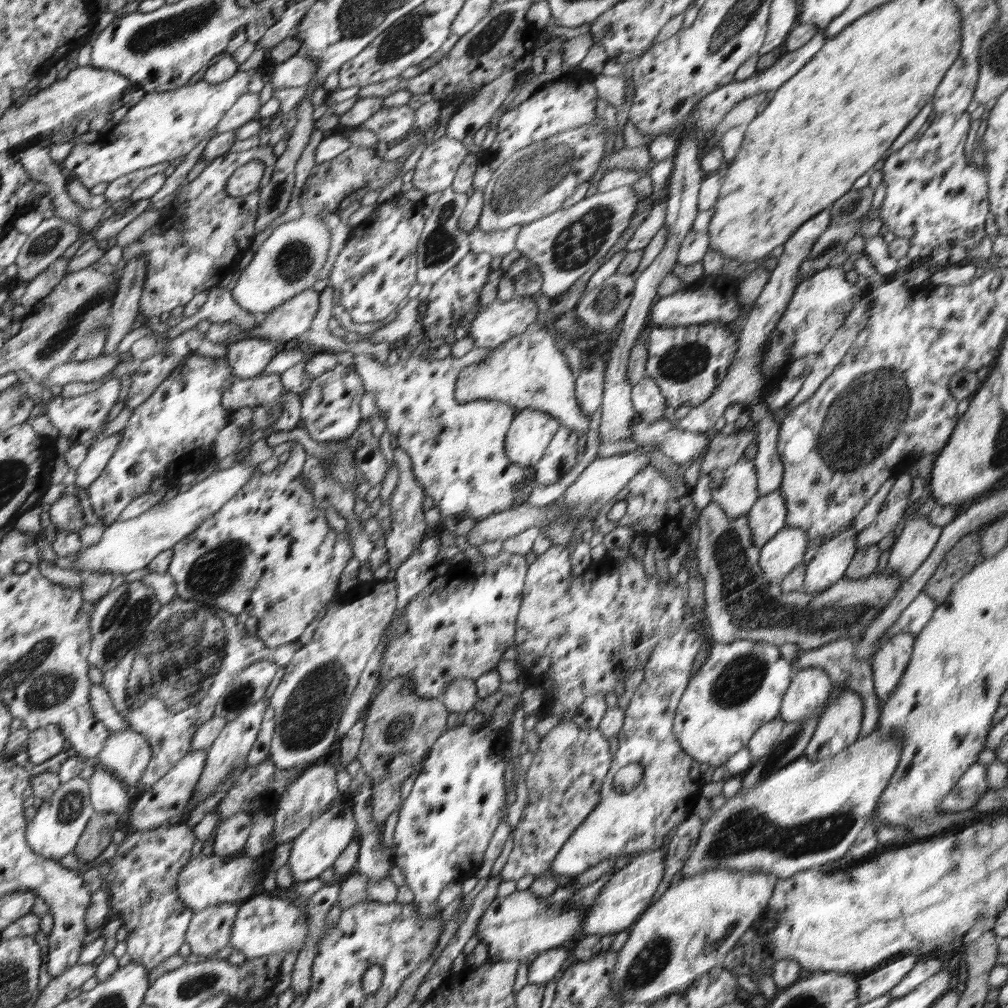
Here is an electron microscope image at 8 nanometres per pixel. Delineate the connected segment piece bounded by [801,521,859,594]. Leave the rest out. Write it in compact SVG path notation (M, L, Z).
M851 521L834 538L820 545L812 561L807 564L805 579L801 586L806 594L815 594L815 592L827 590L845 576L853 556L857 554L857 534L859 532L854 531L852 525Z

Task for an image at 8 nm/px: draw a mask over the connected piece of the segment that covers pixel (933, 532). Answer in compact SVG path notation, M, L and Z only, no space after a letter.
M910 515L890 548L887 568L904 581L908 579L932 554L942 530L942 526L932 524L925 516Z

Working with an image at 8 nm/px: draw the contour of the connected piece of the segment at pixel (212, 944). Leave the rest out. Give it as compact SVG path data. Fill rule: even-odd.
M227 902L196 912L187 936L193 954L214 956L231 945L239 906L237 902Z

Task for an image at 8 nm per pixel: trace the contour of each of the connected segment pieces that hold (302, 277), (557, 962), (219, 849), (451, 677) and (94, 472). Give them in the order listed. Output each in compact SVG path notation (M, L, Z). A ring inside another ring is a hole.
M304 214L272 230L268 239L254 252L233 289L238 307L253 315L278 309L292 297L312 289L320 268L326 264L330 250L330 230L316 216Z
M568 946L546 950L529 963L528 983L531 985L544 985L562 970L562 964L568 960Z
M239 812L233 818L217 827L214 854L231 858L240 848L244 848L248 834L252 830L252 818L245 812Z
M500 550L498 556L486 557L482 563L472 562L454 562L452 568L444 573L441 577L436 577L432 582L423 588L417 597L407 606L401 610L397 617L393 617L391 625L388 627L388 646L382 654L382 668L380 668L380 684L390 684L390 681L396 677L404 677L414 681L413 690L418 697L426 699L440 699L444 692L446 692L447 684L460 679L470 679L476 682L476 678L486 675L492 668L496 670L496 664L502 660L502 654L514 644L514 632L516 632L515 622L517 619L518 608L520 602L523 602L522 588L525 588L524 576L526 576L526 560L524 555L512 554L511 552L504 552Z
M122 431L103 438L91 446L84 464L78 469L76 485L80 488L90 488L107 469L112 457L118 452L122 443Z

